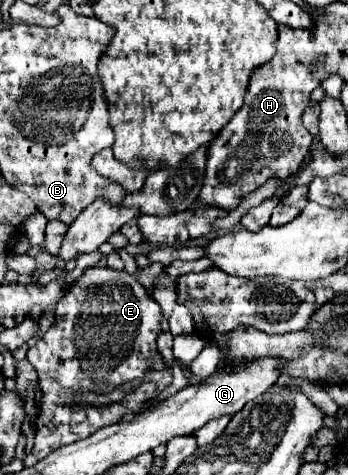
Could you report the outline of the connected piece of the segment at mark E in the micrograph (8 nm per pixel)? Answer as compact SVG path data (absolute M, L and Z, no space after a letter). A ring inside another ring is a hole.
M90 267L82 273L82 277L64 293L64 297L56 303L56 321L54 325L36 341L34 347L28 349L28 361L38 369L40 387L42 387L42 407L36 421L36 441L32 453L38 459L44 459L52 451L60 449L62 445L80 441L94 431L114 425L120 421L124 413L140 413L142 403L156 397L162 389L172 383L172 373L166 369L158 369L156 373L148 373L148 369L156 367L158 361L148 361L150 357L158 355L156 337L160 333L160 319L162 311L160 305L150 297L150 293L138 283L138 279L126 271L116 271L110 267ZM142 377L142 385L130 393L124 401L108 407L92 407L92 409L68 409L68 401L76 401L78 389L88 389L94 393L108 393L116 389L124 381L132 381Z

